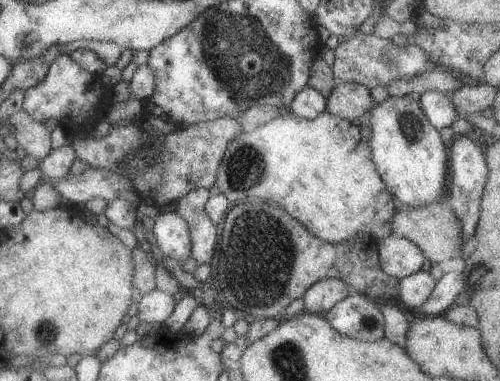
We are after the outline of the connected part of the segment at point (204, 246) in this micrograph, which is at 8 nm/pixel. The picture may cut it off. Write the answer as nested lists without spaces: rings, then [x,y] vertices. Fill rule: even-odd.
[[[193,189],[177,201],[174,211],[187,223],[191,239],[191,258],[199,265],[209,264],[217,243],[215,227],[204,211],[209,197],[208,189]]]

